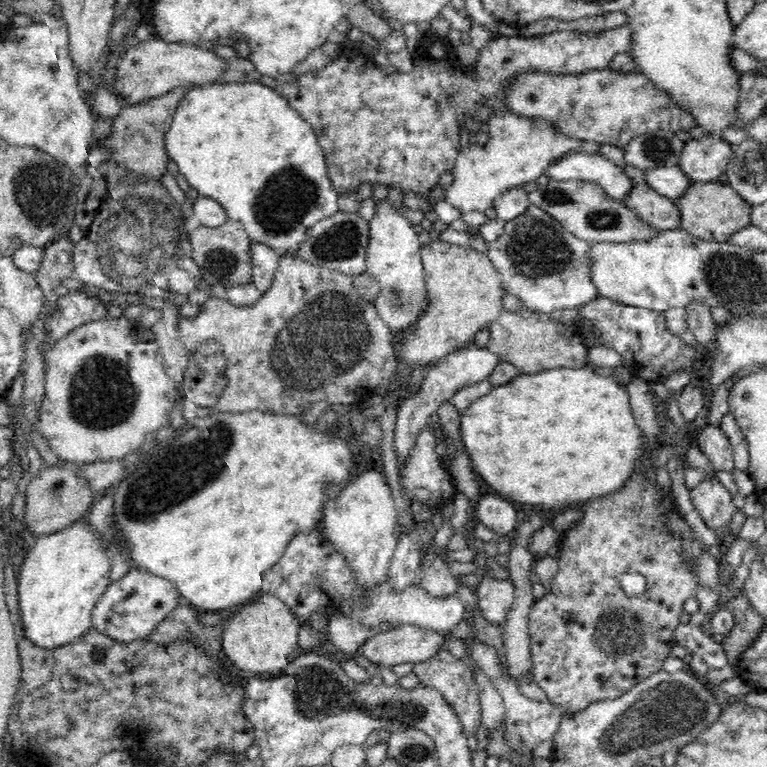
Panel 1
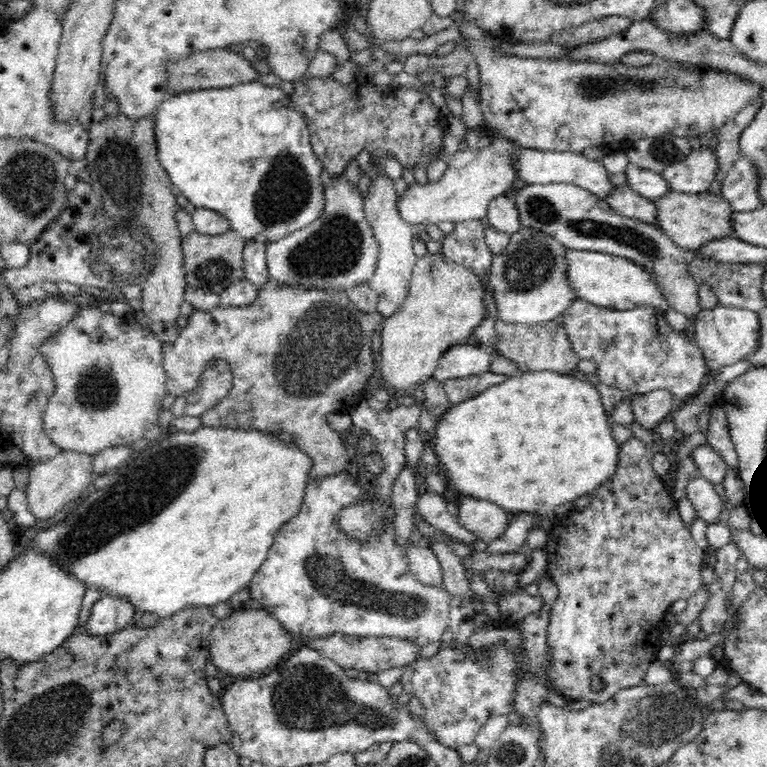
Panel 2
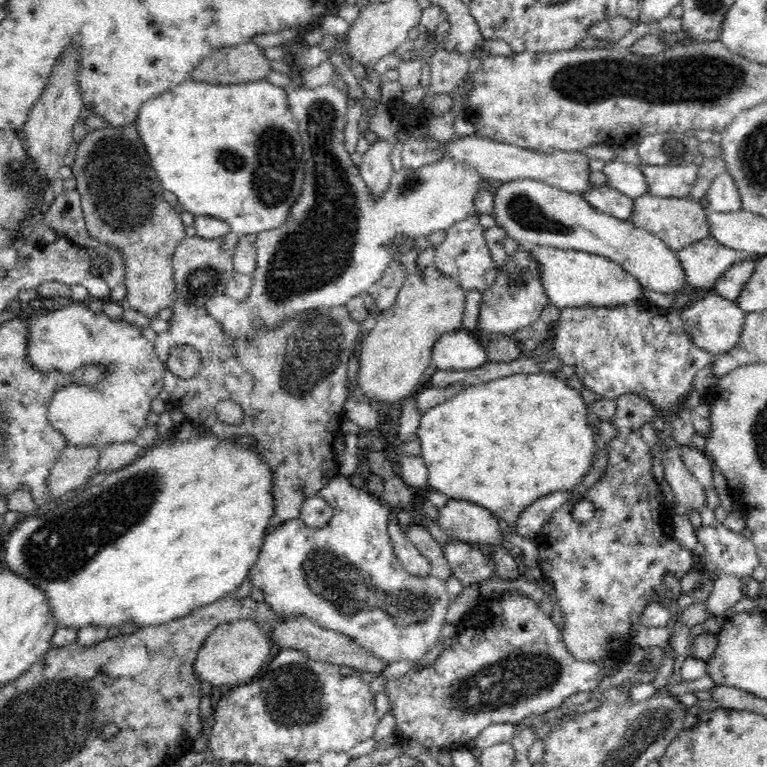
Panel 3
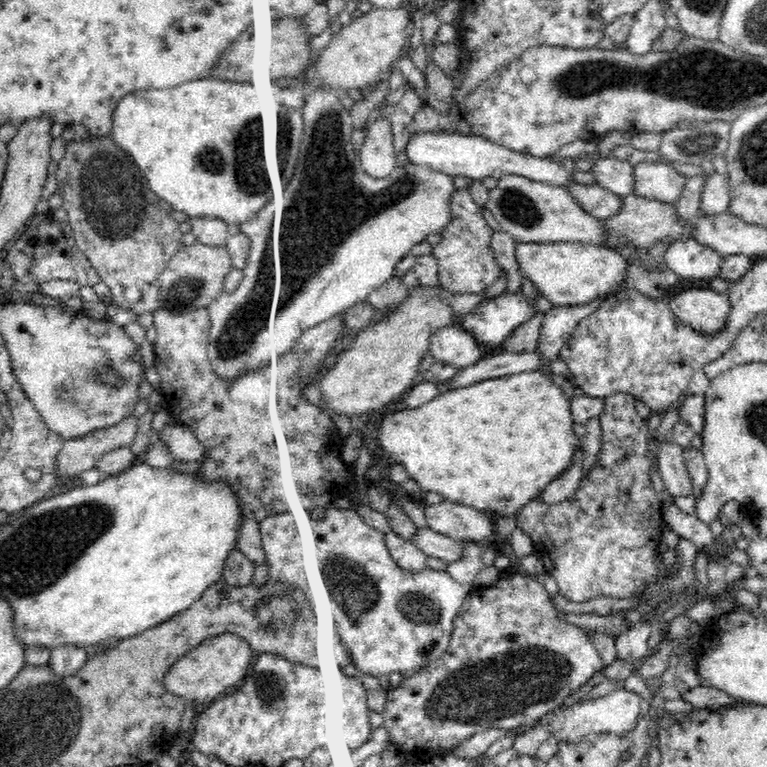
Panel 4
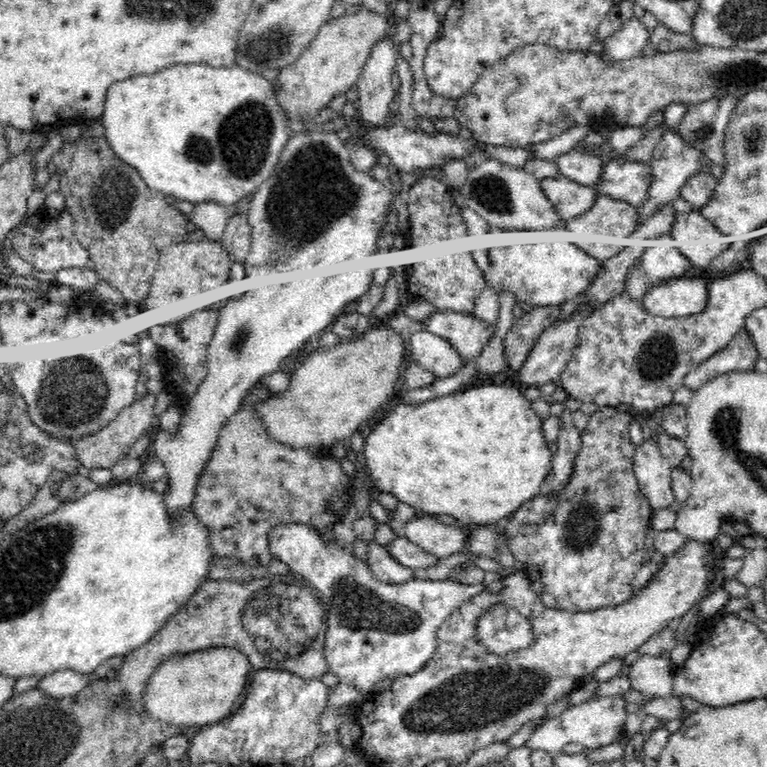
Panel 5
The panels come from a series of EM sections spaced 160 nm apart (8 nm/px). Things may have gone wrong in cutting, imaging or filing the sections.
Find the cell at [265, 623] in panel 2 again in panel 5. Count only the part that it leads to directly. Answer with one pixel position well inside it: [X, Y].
[199, 690]

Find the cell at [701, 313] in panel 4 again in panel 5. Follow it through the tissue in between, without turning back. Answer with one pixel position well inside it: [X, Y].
[684, 296]

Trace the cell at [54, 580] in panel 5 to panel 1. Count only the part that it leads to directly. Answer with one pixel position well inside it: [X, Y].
[218, 513]

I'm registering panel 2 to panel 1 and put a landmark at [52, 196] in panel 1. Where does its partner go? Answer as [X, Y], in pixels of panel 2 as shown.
[50, 191]

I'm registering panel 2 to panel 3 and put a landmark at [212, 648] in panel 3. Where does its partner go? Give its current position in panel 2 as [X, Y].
[212, 648]

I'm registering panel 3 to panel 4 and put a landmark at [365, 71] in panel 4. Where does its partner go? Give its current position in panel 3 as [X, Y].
[361, 71]

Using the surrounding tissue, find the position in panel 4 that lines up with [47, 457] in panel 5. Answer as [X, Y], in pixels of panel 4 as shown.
[40, 456]

